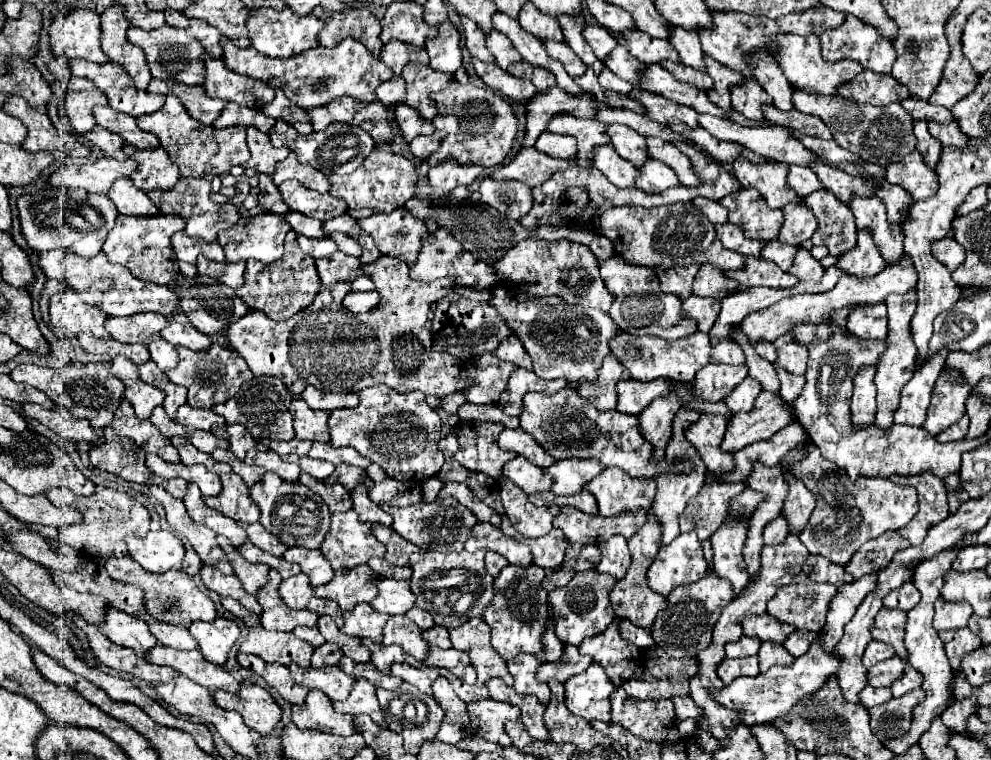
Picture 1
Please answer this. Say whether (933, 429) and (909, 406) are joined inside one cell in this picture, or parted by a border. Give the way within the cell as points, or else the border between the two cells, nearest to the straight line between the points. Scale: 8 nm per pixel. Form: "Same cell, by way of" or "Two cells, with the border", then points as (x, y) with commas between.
Two cells, with the border (923, 427), (935, 382), (944, 367)

